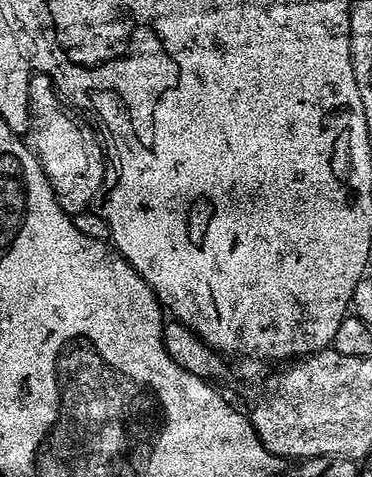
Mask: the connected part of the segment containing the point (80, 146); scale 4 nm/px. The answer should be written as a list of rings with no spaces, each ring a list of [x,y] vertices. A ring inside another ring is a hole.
[[[44,72],[35,73],[29,82],[29,110],[31,111],[31,121],[29,122],[25,143],[37,158],[39,165],[45,170],[61,210],[65,210],[70,217],[88,211],[102,193],[105,171],[105,149],[96,129],[82,115],[77,114],[76,109],[72,108],[59,95],[51,76]]]

